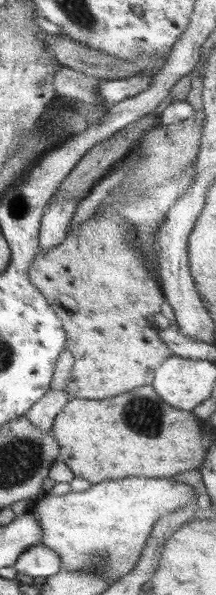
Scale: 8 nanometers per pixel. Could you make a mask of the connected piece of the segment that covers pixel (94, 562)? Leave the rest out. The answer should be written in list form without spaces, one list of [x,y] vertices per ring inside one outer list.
[[[125,477],[102,481],[83,493],[57,497],[43,494],[33,512],[42,527],[42,545],[56,551],[63,569],[98,573],[108,579],[124,577],[140,559],[154,524],[186,504],[196,503],[198,493],[170,477]]]

